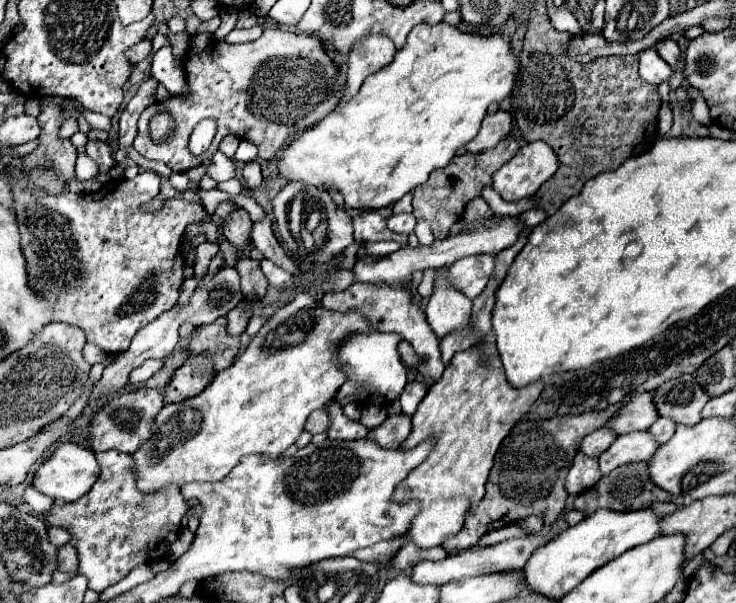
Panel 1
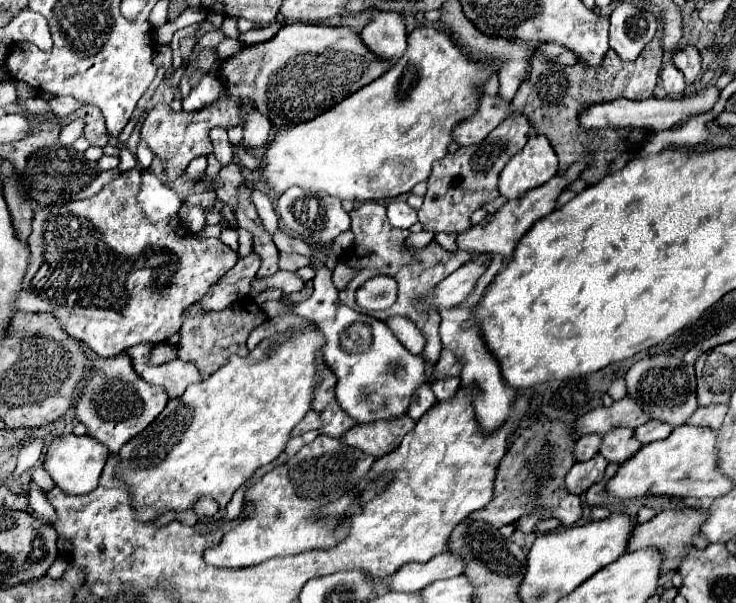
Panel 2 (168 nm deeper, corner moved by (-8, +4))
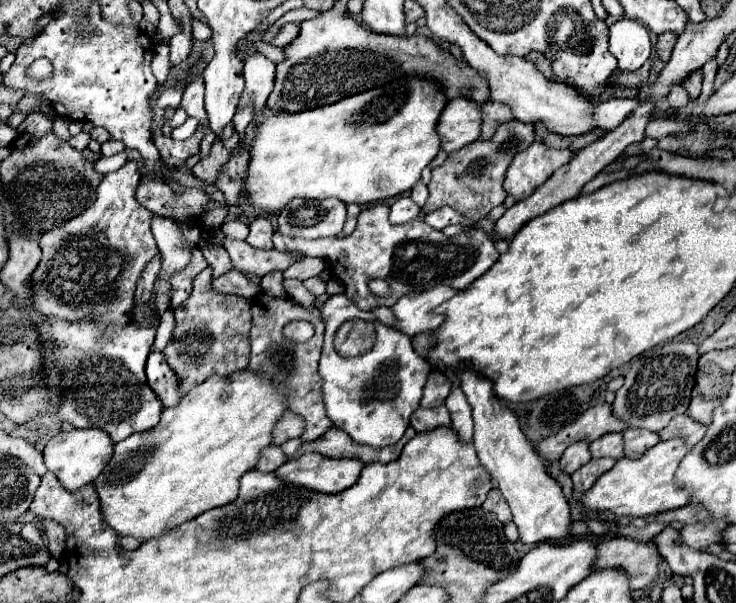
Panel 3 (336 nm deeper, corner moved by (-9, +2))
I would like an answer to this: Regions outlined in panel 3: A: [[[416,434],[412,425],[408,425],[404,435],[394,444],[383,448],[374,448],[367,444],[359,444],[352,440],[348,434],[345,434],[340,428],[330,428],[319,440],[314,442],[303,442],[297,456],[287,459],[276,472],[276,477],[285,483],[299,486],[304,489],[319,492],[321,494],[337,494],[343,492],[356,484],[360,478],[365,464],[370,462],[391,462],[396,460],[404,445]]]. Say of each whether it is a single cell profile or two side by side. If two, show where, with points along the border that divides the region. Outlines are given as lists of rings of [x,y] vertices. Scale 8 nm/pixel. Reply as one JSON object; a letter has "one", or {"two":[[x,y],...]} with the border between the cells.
{"A":{"two":[[297,456],[305,451],[317,451],[322,455],[330,457],[357,457],[365,463]]}}

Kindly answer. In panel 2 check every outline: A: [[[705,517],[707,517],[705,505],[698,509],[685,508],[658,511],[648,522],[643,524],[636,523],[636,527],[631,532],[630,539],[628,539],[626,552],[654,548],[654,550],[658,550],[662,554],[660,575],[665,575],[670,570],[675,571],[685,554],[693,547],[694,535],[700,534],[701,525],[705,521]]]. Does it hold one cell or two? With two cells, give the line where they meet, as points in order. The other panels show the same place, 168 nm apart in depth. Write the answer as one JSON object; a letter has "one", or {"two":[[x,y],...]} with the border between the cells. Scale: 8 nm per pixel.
{"A":"one"}

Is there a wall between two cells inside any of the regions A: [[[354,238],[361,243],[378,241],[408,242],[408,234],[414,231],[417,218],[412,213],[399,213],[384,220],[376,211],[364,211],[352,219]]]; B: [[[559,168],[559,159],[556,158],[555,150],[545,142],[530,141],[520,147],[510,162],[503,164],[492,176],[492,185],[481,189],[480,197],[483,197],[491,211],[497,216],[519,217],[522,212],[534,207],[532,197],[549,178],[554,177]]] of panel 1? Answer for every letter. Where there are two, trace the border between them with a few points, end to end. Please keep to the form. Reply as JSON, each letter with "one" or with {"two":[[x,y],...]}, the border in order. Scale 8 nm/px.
{"A":{"two":[[386,220],[385,225],[389,229],[407,235]]},"B":{"two":[[492,185],[504,199],[511,202],[531,197]]}}

